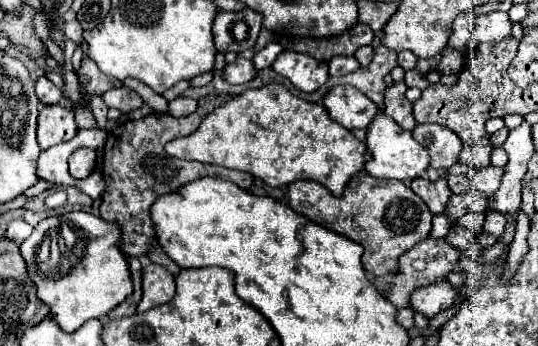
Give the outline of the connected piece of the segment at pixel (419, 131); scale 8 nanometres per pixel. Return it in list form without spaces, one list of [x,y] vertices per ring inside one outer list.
[[[418,124],[412,130],[412,136],[430,154],[430,166],[426,170],[426,178],[428,180],[434,182],[440,176],[446,176],[446,170],[454,162],[458,162],[458,156],[460,156],[460,150],[462,150],[462,142],[446,126],[440,126],[440,124]]]

